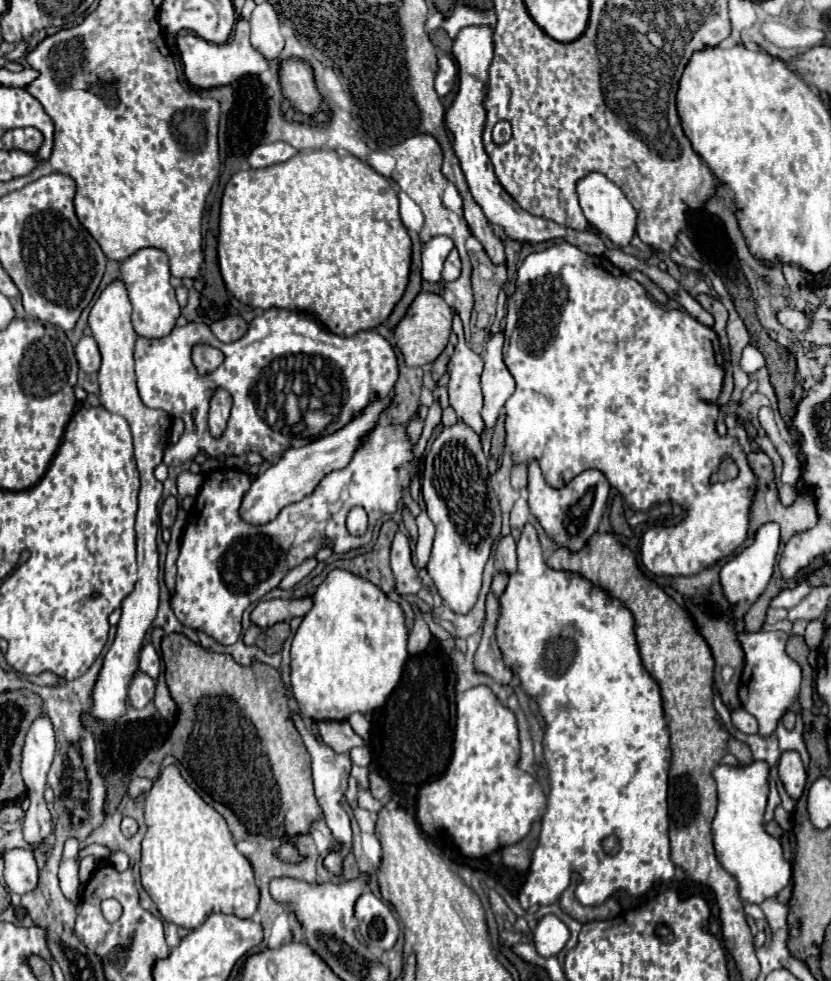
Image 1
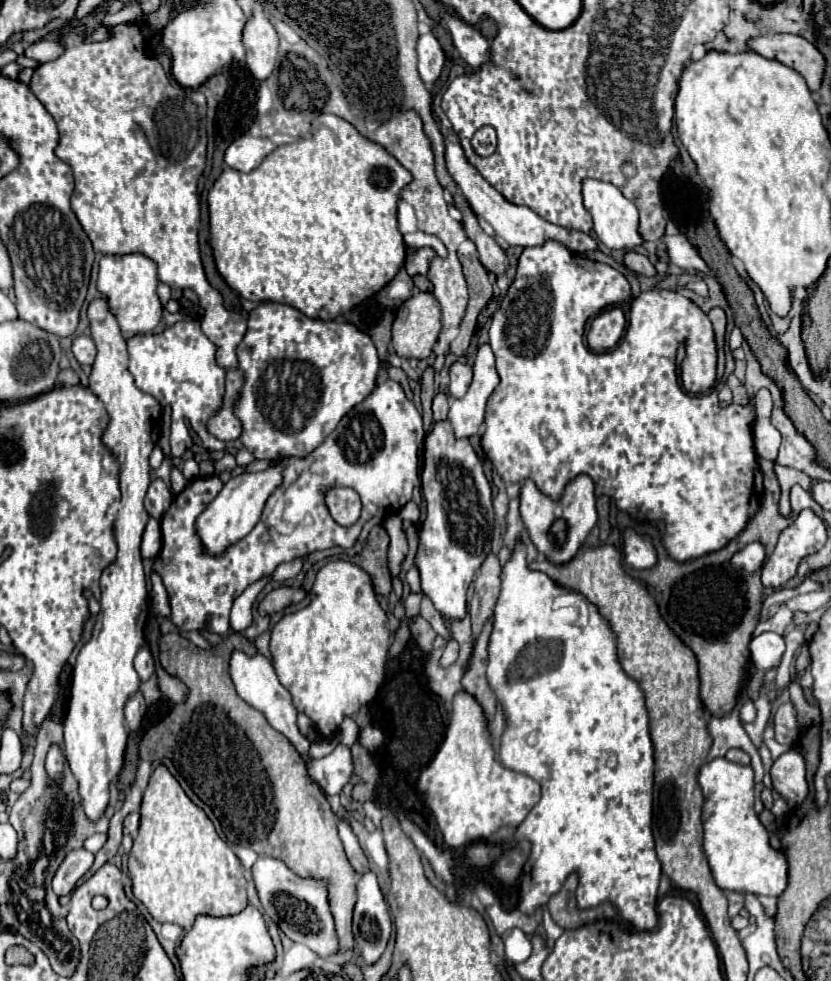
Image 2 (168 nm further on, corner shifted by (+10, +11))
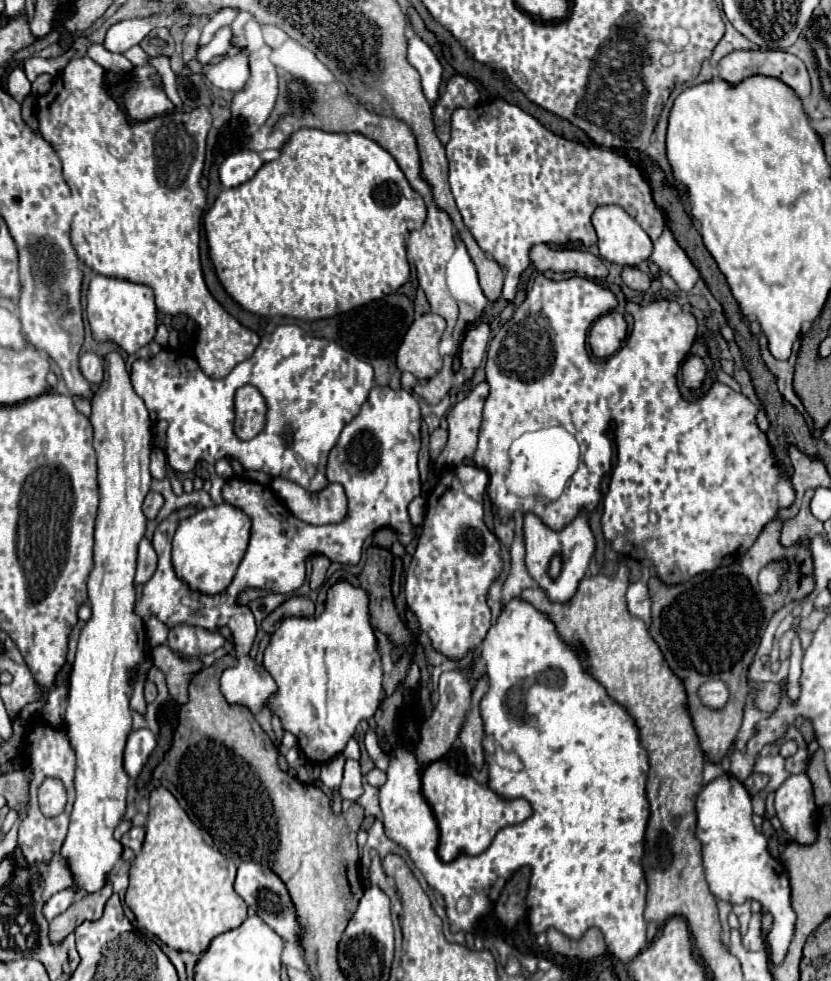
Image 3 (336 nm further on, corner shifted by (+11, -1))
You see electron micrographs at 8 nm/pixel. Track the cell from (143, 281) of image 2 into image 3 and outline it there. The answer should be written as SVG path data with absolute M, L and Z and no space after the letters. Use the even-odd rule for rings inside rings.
M95 274L87 290L87 320L97 342L113 342L127 354L135 354L155 338L157 308L153 290L143 284Z

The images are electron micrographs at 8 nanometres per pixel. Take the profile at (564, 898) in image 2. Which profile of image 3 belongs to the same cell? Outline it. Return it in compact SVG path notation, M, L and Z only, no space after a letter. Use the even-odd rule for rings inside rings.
M591 928L585 932L581 940L569 940L557 930L547 932L549 950L553 954L561 954L565 958L579 958L579 960L591 960L605 952L605 940L603 934L597 928Z

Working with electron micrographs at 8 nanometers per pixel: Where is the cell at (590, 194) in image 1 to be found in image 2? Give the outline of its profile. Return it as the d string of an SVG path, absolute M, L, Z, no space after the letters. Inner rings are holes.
M586 178L582 182L582 196L584 196L586 210L590 212L590 216L594 220L594 232L608 248L632 250L634 246L644 242L638 234L638 210L636 210L636 206L614 184Z

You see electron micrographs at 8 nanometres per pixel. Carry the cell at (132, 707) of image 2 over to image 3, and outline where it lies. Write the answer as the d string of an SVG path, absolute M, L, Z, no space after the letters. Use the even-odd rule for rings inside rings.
M133 730L129 734L127 746L125 746L125 756L123 756L123 766L125 766L125 772L133 780L141 774L143 764L149 760L155 746L157 746L157 738L151 730Z

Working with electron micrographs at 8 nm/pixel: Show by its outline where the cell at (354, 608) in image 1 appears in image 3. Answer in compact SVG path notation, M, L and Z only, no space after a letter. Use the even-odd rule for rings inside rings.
M341 580L329 590L329 598L321 616L285 618L265 648L263 668L273 676L277 684L277 692L269 698L267 706L281 718L283 730L297 736L303 754L311 762L319 764L329 762L333 756L341 754L349 738L353 738L357 726L375 714L383 694L381 656L377 652L377 640L369 624L365 590Z

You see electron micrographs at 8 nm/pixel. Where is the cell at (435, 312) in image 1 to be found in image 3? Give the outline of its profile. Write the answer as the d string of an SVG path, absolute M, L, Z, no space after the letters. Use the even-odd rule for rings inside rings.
M437 314L419 316L407 330L399 352L397 368L401 372L411 372L417 380L433 378L443 364L439 354L439 340L445 330L445 320Z

